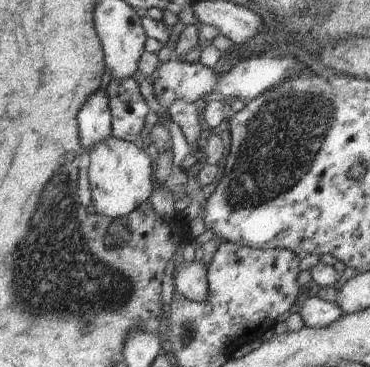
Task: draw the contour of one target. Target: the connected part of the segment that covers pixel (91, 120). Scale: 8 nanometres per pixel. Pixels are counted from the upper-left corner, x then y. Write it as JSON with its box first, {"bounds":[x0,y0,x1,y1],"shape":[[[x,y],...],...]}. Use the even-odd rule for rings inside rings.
{"bounds":[77,88,112,152],"shape":[[[103,88],[97,89],[87,98],[77,122],[80,143],[87,152],[94,144],[112,136],[112,114],[108,94]]]}

